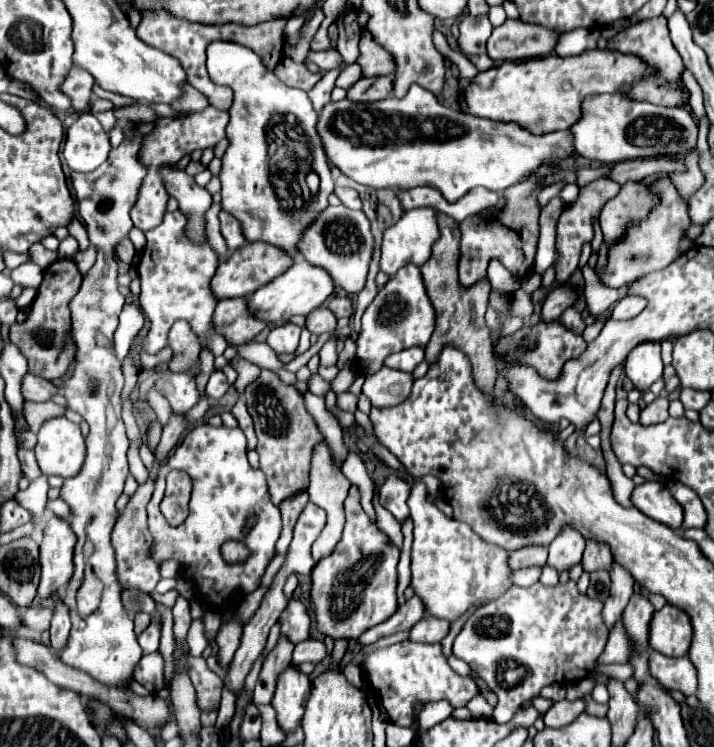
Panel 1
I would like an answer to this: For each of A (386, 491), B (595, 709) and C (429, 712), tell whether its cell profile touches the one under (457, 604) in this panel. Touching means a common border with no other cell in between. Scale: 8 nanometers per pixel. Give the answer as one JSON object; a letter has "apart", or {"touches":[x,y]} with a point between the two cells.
{"A":{"touches":[407,501]},"B":"apart","C":"apart"}

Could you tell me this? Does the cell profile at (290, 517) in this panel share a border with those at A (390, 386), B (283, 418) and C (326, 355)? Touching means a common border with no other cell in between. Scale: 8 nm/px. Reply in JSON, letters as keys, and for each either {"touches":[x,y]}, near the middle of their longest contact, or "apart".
{"A":"apart","B":{"touches":[291,496]},"C":"apart"}

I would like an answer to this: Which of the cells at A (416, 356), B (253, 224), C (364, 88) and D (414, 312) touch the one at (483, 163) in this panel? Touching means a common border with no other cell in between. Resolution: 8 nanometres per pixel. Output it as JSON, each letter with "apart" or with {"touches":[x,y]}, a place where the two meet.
{"A":"apart","B":{"touches":[322,143]},"C":{"touches":[368,101]},"D":"apart"}

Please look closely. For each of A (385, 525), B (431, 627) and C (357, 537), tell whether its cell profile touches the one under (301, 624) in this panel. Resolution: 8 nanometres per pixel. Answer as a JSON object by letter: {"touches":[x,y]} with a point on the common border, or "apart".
{"A":"apart","B":"apart","C":{"touches":[311,612]}}

